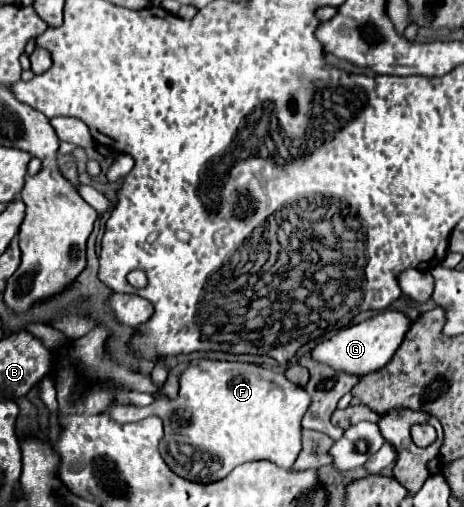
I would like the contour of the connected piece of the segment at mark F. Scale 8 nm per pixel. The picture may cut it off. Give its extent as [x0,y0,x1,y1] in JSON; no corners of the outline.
[112,359,310,483]

